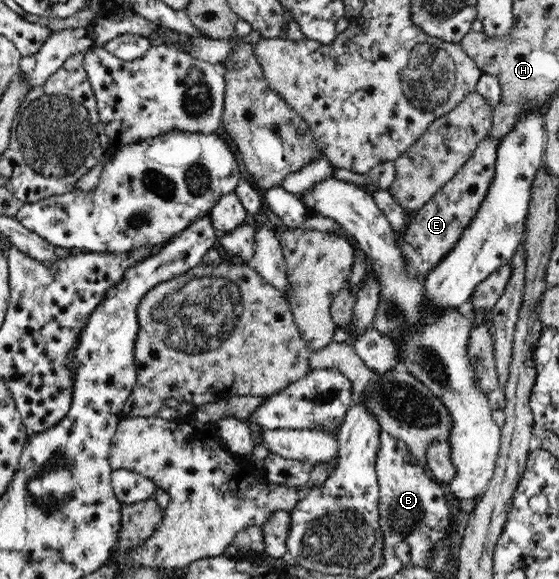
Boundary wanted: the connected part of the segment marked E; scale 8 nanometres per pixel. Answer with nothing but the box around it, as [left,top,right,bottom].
[400,138,498,278]

